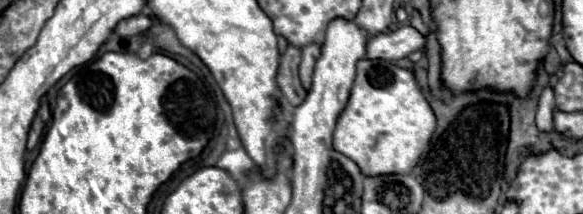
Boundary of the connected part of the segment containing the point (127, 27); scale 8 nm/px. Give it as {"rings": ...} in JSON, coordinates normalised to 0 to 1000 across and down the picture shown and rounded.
{"rings":[[[228,75],[228,84],[208,93],[208,103],[197,121],[194,150],[204,159],[204,168],[232,168],[232,159],[249,150],[256,121],[259,121],[259,93],[256,93],[256,84],[249,84],[249,75]]]}

